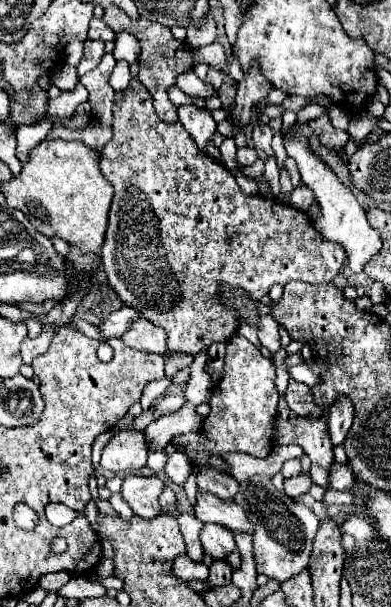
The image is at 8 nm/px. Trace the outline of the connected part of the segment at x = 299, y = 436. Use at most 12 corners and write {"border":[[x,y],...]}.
{"border":[[325,418],[275,422],[277,444],[299,444],[327,488],[333,444]]}

